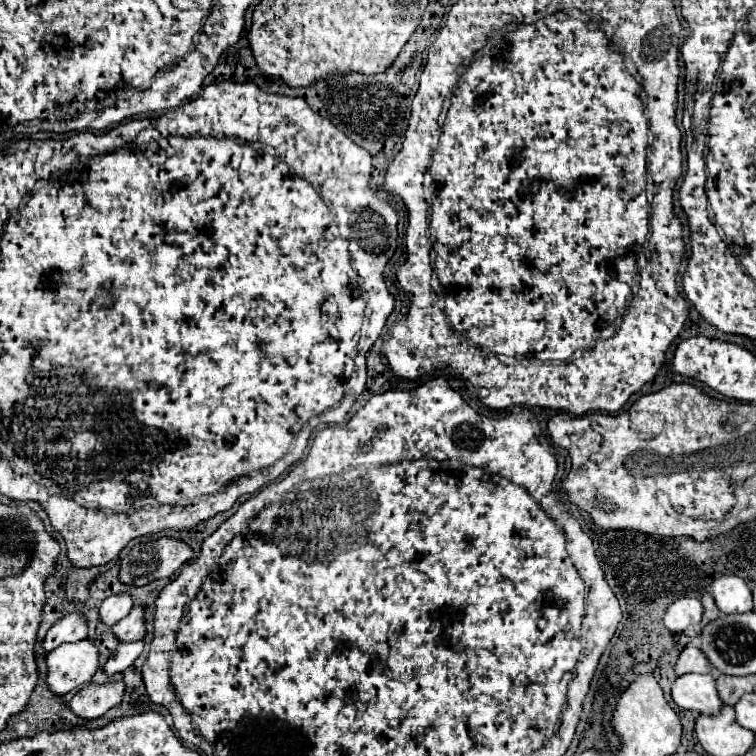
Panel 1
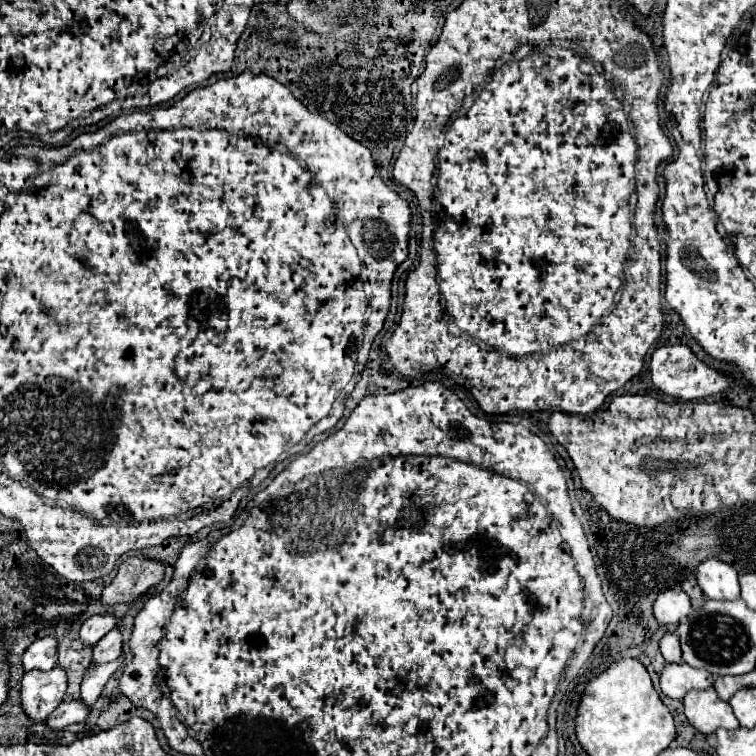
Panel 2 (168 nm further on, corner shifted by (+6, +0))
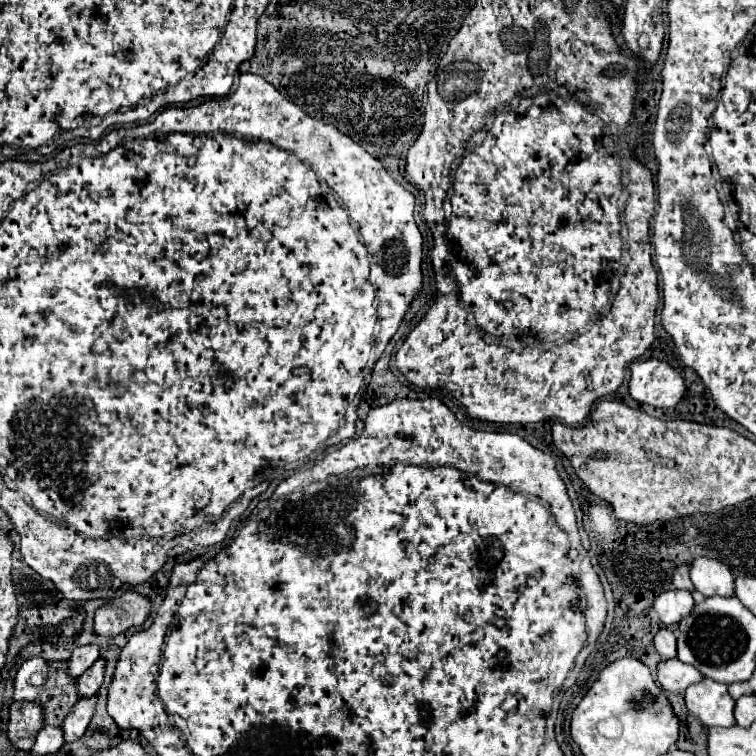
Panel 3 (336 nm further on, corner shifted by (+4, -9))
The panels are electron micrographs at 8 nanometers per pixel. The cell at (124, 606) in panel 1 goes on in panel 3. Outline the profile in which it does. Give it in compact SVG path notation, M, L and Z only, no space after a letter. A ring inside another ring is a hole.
M95 644L75 648L69 658L69 676L79 678L97 658L99 658L99 646L95 646Z

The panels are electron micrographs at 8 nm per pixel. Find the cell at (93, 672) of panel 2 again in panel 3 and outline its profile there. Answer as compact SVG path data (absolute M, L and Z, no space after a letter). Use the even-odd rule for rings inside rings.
M95 696L93 698L81 698L71 712L67 714L67 718L63 720L63 736L65 742L75 742L83 736L83 732L87 730L91 718L95 712Z

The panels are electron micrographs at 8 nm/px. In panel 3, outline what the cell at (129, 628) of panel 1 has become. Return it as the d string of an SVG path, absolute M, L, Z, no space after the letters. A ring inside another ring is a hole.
M97 660L83 676L77 678L77 696L79 698L91 698L97 694L99 686L103 684L103 676L105 676L105 660Z

